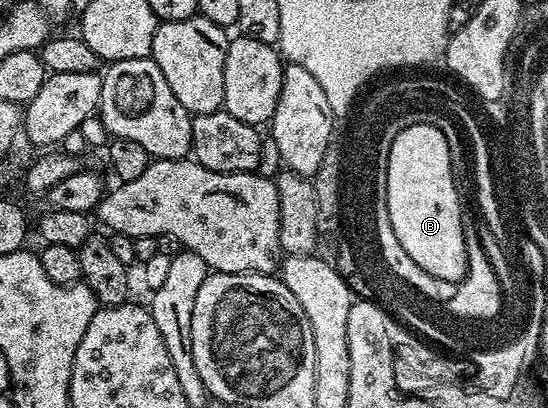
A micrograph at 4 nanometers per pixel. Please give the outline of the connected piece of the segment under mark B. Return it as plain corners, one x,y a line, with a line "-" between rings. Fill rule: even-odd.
421,124
406,127
394,139
388,161
388,214
390,227
394,227
394,235
398,235
398,243
402,243
406,255
410,255
422,271
430,271
430,275
438,275
438,279
457,283
468,276
468,256
462,235
462,203
454,187
450,150
444,134
437,127

